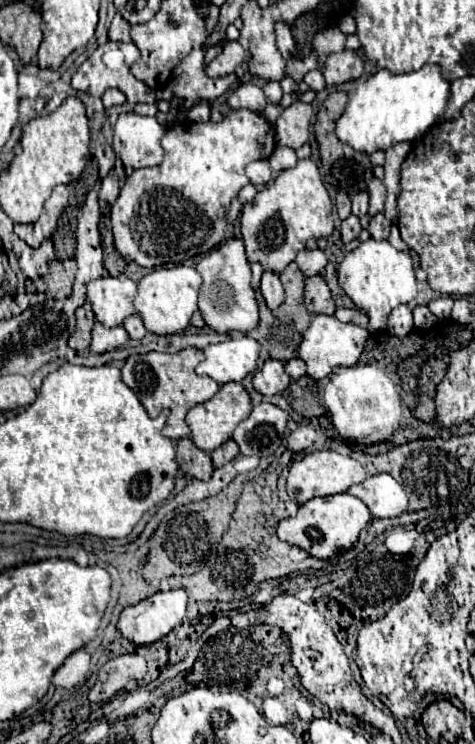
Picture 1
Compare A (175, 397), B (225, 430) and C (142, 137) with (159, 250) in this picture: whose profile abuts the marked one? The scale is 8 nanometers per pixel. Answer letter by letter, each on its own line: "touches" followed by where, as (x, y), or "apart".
A: apart
B: apart
C: touches (163, 154)

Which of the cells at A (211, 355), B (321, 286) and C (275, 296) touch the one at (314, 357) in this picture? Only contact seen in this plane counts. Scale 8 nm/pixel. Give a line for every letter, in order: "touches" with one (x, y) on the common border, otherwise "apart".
A: apart
B: touches (324, 313)
C: apart

